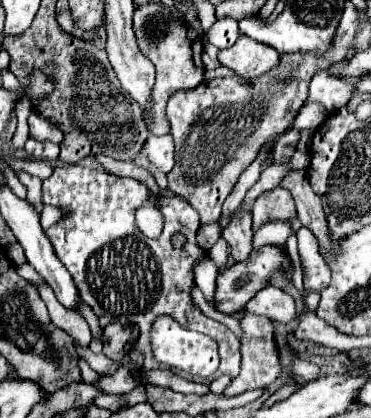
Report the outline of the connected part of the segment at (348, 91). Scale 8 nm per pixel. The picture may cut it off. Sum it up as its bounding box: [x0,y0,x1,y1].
[308,71,354,113]

